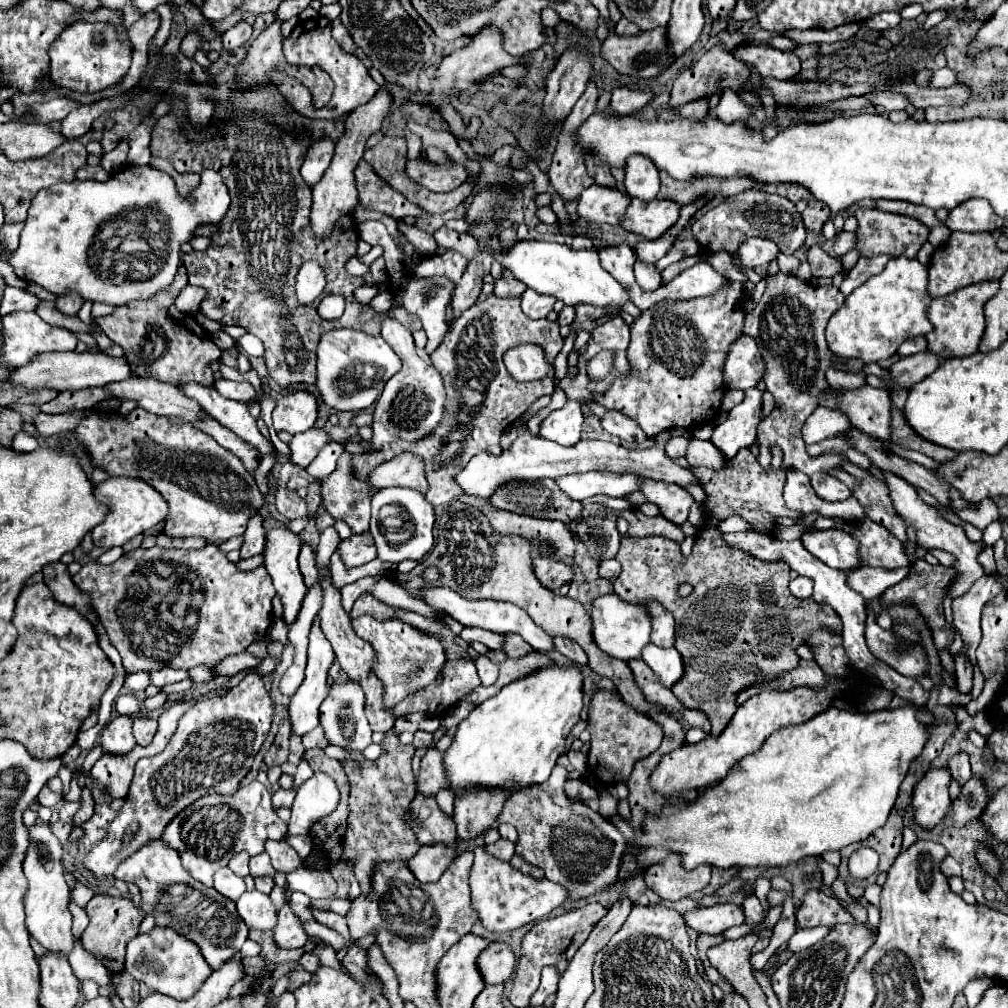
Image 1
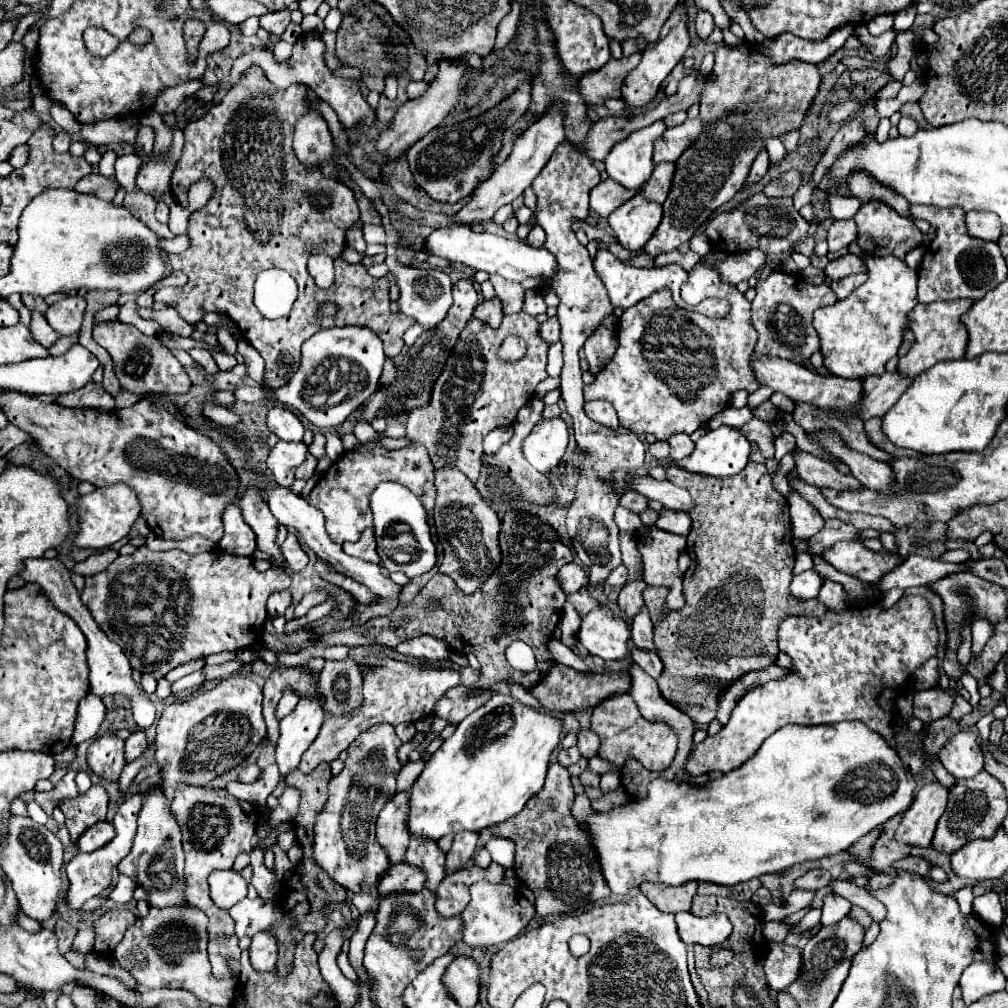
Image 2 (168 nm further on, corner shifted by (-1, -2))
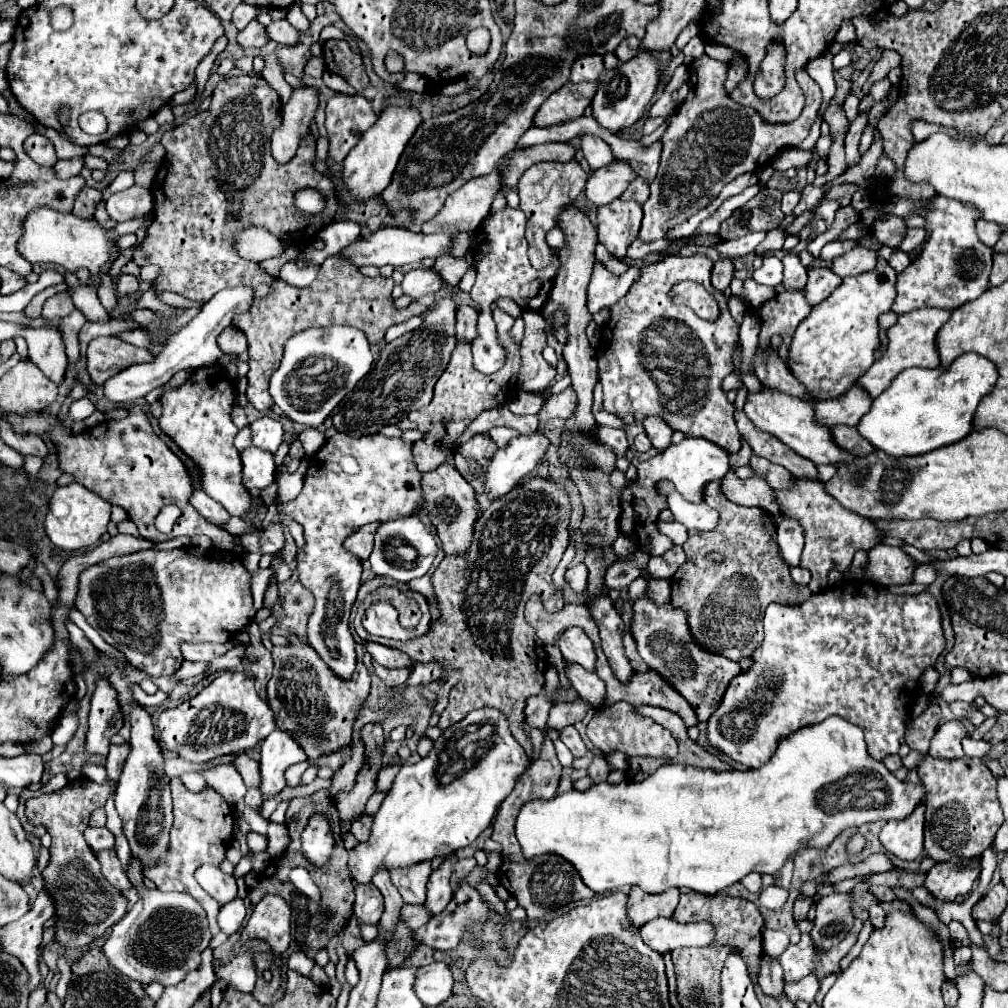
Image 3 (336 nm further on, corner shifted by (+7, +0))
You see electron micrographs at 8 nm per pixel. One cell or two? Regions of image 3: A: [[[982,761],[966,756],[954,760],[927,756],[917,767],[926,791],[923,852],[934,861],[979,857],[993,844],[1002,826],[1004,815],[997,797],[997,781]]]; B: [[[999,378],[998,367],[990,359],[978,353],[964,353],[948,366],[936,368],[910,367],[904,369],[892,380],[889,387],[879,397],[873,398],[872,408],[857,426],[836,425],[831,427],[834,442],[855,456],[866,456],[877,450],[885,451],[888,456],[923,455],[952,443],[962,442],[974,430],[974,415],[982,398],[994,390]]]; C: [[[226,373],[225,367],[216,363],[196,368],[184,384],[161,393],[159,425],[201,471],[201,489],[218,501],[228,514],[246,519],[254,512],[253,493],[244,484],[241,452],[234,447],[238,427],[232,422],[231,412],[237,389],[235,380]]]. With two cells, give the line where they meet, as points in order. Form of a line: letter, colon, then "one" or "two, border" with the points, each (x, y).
A: one
B: two, border (857, 426), (857, 430), (876, 448)
C: one

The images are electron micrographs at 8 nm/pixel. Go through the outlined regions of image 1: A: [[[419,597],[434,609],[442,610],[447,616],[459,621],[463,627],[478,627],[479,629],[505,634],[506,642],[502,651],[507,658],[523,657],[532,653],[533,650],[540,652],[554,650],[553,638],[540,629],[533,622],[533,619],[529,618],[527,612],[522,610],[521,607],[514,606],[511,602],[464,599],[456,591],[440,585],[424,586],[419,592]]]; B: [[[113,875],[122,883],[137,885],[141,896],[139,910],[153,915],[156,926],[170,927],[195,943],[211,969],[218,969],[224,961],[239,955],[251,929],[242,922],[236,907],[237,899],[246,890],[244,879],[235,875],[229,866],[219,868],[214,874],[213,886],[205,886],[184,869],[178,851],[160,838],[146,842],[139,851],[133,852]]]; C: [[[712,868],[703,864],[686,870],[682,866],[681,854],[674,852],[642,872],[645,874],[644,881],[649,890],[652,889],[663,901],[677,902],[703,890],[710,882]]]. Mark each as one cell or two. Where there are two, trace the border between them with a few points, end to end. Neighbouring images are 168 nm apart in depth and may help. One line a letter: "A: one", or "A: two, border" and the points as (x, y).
A: two, border (505, 635), (508, 632), (516, 633), (534, 649)
B: two, border (211, 886), (224, 895), (236, 901)
C: one

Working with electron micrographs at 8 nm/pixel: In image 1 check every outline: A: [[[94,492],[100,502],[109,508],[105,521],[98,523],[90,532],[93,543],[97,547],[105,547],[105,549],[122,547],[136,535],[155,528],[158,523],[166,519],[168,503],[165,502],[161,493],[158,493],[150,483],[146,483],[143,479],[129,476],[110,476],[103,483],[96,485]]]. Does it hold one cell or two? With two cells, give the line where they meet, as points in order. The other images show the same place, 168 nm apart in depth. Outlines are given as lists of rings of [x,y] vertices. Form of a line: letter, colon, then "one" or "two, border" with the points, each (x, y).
A: one

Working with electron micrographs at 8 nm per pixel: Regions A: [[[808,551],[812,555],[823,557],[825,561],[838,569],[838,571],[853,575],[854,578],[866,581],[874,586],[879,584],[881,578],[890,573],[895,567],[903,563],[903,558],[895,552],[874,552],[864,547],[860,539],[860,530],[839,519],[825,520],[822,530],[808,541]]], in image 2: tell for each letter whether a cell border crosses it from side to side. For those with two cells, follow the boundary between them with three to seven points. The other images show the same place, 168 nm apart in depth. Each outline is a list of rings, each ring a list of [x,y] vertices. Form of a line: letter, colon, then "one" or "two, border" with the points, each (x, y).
A: two, border (860, 540), (840, 540), (830, 546), (822, 554), (823, 556)

